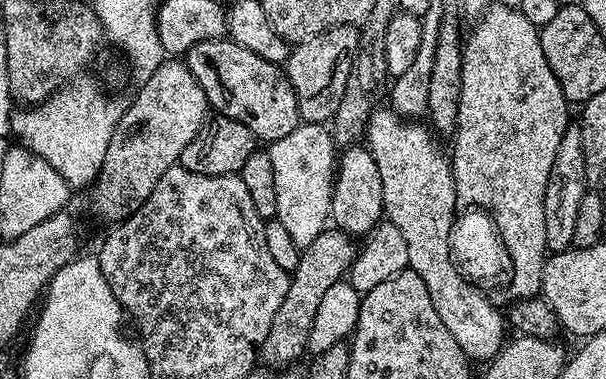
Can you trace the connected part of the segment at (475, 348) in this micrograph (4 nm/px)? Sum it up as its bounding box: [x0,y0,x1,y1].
[365,107,505,363]

